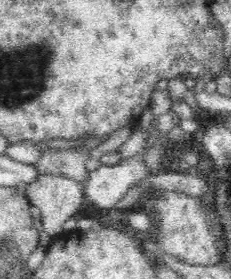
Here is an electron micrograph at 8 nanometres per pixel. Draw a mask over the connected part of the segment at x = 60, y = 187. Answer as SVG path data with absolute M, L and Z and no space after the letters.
M41 174L38 182L26 189L26 198L40 209L42 226L51 239L62 236L63 225L80 211L84 192L82 184L66 180L64 175Z

